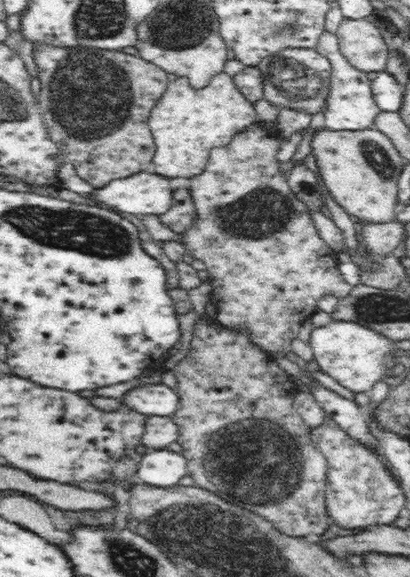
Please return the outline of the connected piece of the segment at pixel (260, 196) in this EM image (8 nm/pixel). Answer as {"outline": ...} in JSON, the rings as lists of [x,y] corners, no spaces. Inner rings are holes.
{"outline":[[[276,125],[268,131],[260,127],[252,127],[252,129],[248,128],[248,131],[244,130],[244,135],[242,132],[238,133],[238,137],[234,137],[230,145],[210,151],[204,171],[184,181],[197,209],[197,218],[183,234],[179,235],[179,241],[184,243],[194,259],[199,259],[206,266],[205,271],[208,271],[206,277],[211,285],[210,300],[216,307],[216,321],[221,327],[228,328],[232,332],[246,332],[250,341],[256,346],[285,356],[292,352],[291,341],[294,337],[298,337],[299,332],[286,329],[284,323],[288,323],[288,315],[294,313],[312,315],[312,309],[316,310],[316,301],[321,297],[347,296],[351,285],[340,275],[334,259],[335,251],[320,238],[318,231],[314,229],[314,223],[290,221],[290,219],[298,219],[300,213],[307,207],[304,207],[305,203],[300,203],[300,199],[288,187],[289,183],[286,183],[286,177],[280,171],[280,163],[276,161],[280,143],[274,137],[276,137]],[[228,232],[240,237],[254,237],[254,239],[228,241]]]}

